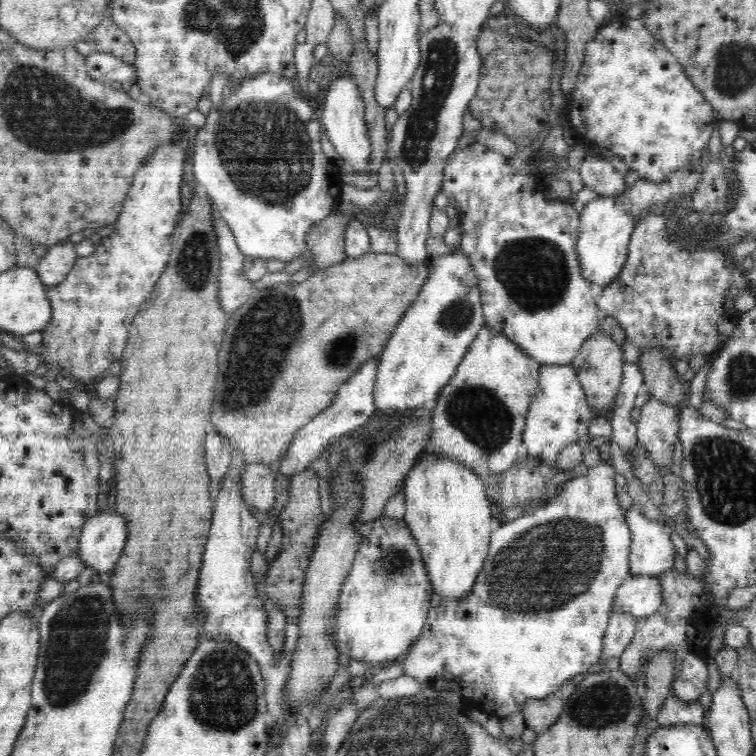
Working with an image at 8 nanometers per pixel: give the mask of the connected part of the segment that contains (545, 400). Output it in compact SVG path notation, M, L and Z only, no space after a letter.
M541 365L538 386L522 434L523 456L554 465L562 450L588 434L587 428L596 417L598 413L588 406L584 389L572 365Z

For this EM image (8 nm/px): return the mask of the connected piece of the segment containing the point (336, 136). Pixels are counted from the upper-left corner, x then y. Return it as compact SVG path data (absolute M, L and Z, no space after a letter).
M350 76L329 77L324 81L326 88L326 101L324 104L321 123L324 124L325 134L334 145L336 152L341 156L338 164L345 168L351 167L355 172L366 172L370 154L372 154L372 141L368 137L368 125L365 121L365 104L357 87L356 81Z

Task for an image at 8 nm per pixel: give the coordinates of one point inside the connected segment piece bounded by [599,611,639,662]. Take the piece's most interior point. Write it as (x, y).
(620, 630)

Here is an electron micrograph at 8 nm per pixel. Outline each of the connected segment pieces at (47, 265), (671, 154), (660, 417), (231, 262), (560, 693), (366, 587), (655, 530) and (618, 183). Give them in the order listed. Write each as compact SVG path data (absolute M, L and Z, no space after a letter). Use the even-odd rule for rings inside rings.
M68 241L62 242L48 249L34 270L47 288L56 287L66 280L78 258L75 246Z
M636 19L602 26L586 45L585 58L579 70L570 100L578 106L584 122L584 144L610 150L633 168L640 179L663 181L673 170L688 164L707 148L712 136L714 109L686 76L682 66L663 44L654 38L644 23Z
M650 398L636 422L639 444L648 451L648 463L670 470L672 449L679 440L679 408Z
M214 210L215 232L220 254L219 294L222 309L232 314L244 304L252 294L253 282L245 275L245 255L238 249L234 234Z
M567 680L566 684L546 698L527 701L521 709L526 727L537 734L549 730L558 721L568 696L573 694L575 689L573 681Z
M381 515L374 521L373 528L366 538L360 542L352 568L337 600L334 638L337 649L354 660L363 660L370 667L376 668L398 662L416 642L426 624L432 593L419 548L410 534L406 521L403 518Z
M636 505L625 510L625 519L633 540L629 552L632 576L661 575L672 569L677 552L670 541L670 527L649 520Z
M587 154L581 160L579 171L583 183L598 195L618 196L624 192L625 176L619 174L604 156Z

